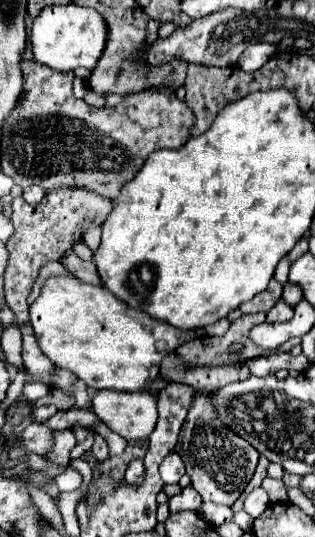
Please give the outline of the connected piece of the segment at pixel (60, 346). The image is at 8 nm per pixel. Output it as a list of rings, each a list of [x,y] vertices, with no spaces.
[[[51,276],[45,280],[41,294],[29,306],[29,324],[35,332],[37,344],[41,352],[59,368],[65,368],[79,376],[89,388],[95,390],[123,390],[123,392],[137,392],[149,386],[159,376],[159,364],[167,350],[184,344],[189,340],[201,337],[202,330],[175,330],[165,322],[153,320],[145,312],[133,310],[121,300],[117,300],[107,288],[85,284],[73,276]]]

